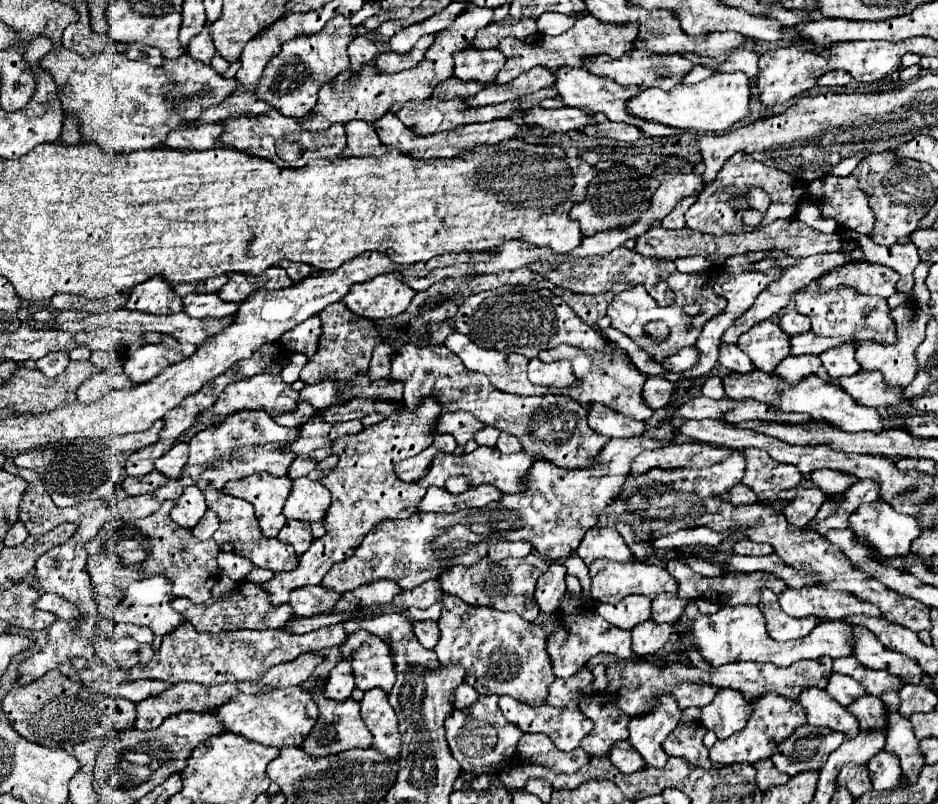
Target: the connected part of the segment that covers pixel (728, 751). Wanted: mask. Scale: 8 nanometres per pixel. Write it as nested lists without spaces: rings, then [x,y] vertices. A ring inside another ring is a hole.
[[[769,693],[765,697],[759,697],[753,701],[755,711],[751,713],[745,729],[737,731],[733,737],[725,739],[725,741],[717,741],[713,745],[713,749],[709,749],[709,757],[713,763],[723,763],[723,765],[733,765],[733,763],[755,763],[761,759],[769,759],[777,753],[777,745],[781,741],[785,741],[787,737],[793,735],[793,731],[801,725],[807,723],[805,717],[805,709],[777,693]]]

